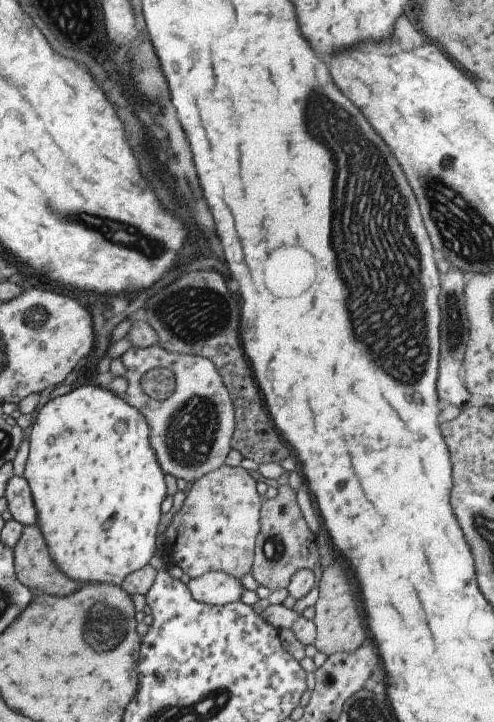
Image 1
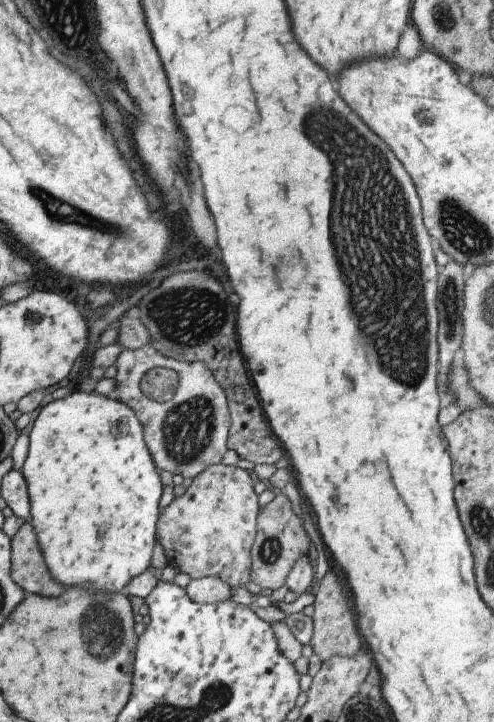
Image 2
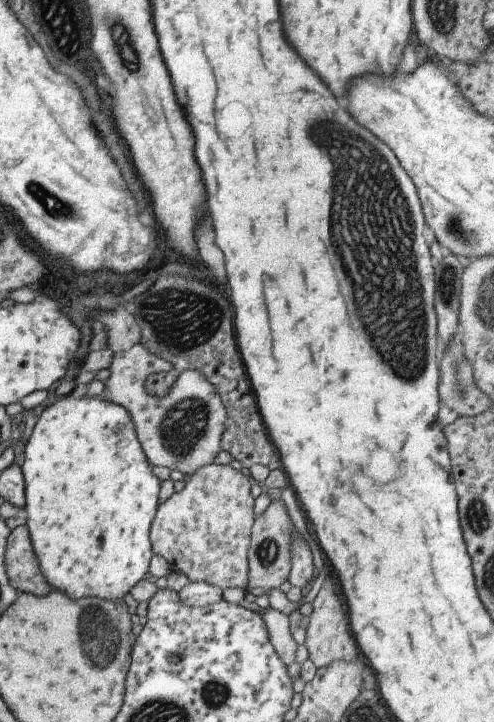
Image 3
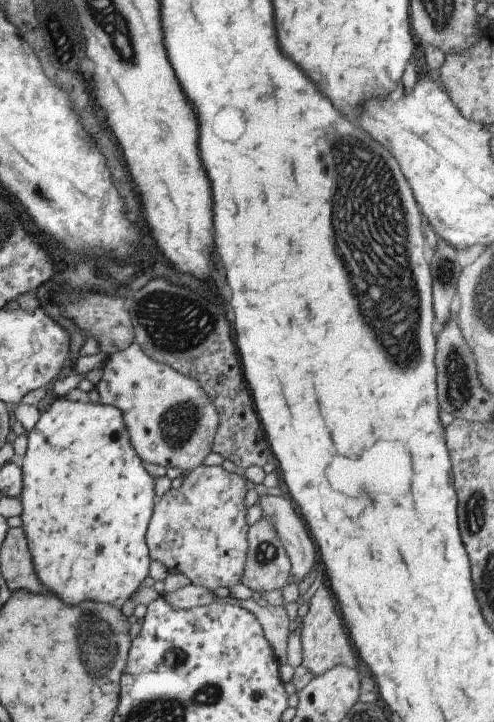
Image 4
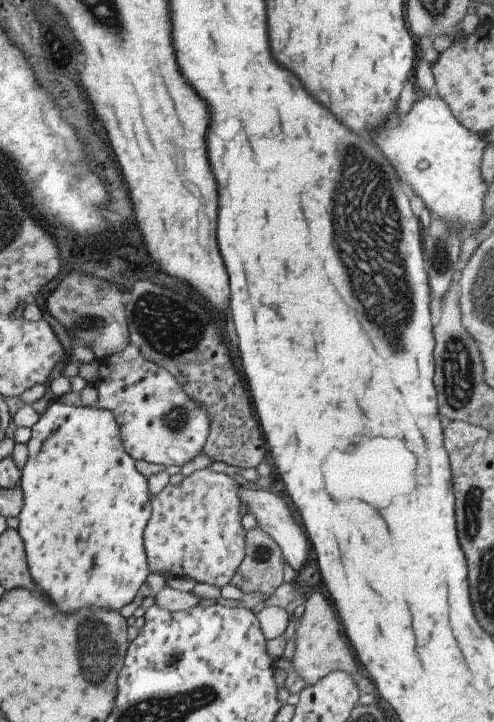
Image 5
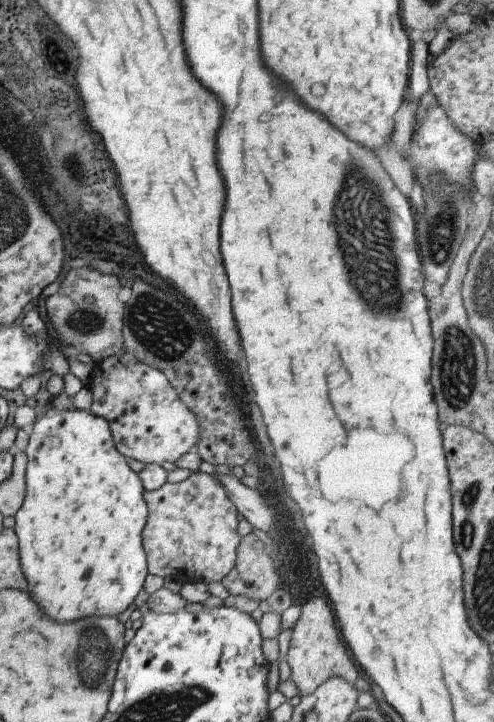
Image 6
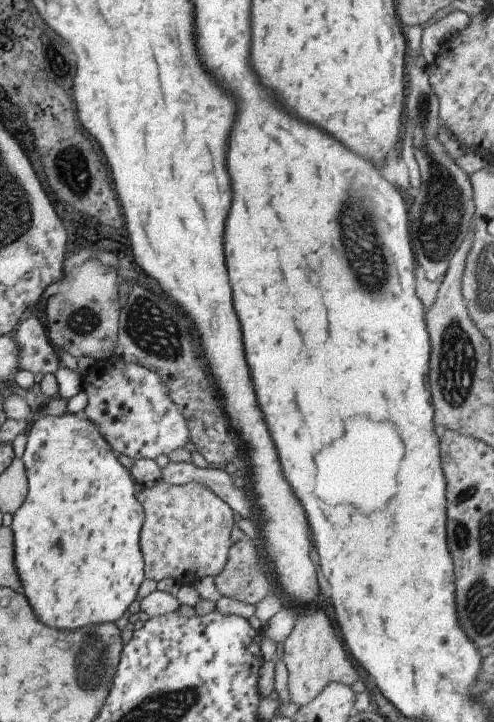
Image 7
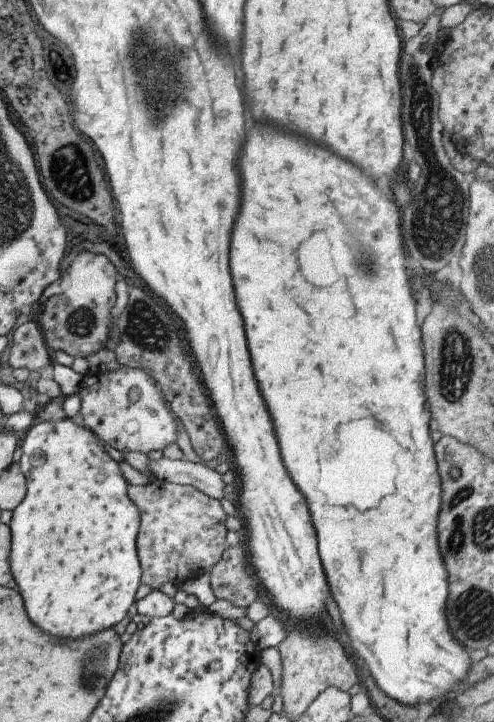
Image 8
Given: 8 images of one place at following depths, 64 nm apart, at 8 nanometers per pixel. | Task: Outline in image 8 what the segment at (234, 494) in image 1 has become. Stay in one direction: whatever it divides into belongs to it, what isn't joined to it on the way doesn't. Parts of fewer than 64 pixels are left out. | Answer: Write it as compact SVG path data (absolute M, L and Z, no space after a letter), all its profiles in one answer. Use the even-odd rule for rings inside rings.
M156 478L146 485L128 484L128 498L140 509L140 528L137 536L138 560L142 567L141 582L149 585L152 590L159 591L162 584L172 582L184 583L210 570L221 560L226 542L226 518L228 514L219 500L208 498L204 492L190 485L178 485Z

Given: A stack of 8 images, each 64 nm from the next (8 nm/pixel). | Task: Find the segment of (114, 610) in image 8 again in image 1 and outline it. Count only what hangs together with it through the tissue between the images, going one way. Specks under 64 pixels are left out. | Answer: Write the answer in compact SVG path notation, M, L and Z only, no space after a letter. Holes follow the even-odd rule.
M98 384L80 386L76 390L72 390L70 394L50 400L40 410L40 414L38 414L34 426L32 426L30 438L28 438L30 441L30 455L28 456L23 478L30 486L34 505L38 512L37 525L44 536L51 558L58 566L58 569L70 579L75 579L82 582L82 584L102 583L120 586L128 574L147 566L152 556L154 556L157 549L158 526L160 526L160 520L162 520L160 506L162 506L162 502L166 498L168 486L166 486L166 478L164 478L165 472L162 472L162 468L158 464L158 458L156 458L156 452L154 452L154 448L150 443L150 432L150 426L146 418L136 408L129 406L124 399L108 389L100 387Z

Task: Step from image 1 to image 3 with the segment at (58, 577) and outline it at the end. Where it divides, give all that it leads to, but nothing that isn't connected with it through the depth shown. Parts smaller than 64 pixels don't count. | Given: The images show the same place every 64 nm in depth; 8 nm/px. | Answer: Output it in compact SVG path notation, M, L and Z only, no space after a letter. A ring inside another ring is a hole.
M26 525L17 526L11 530L5 553L6 576L14 590L36 596L46 596L54 591L42 576Z

